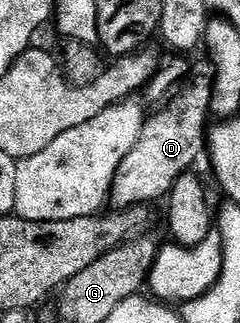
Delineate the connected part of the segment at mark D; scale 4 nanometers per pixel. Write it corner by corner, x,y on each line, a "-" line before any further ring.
203,61
188,70
181,86
158,108
156,115
146,116
137,145
129,149
129,157
121,161
121,169
111,182
110,206
115,209
154,204
154,199
166,200
177,177
188,174
205,151
205,140
211,115
210,101
214,65

